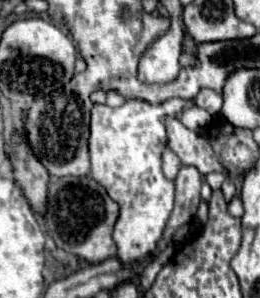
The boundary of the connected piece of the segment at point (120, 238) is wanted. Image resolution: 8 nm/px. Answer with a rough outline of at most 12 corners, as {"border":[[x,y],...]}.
{"border":[[185,100],[91,110],[91,176],[121,208],[125,268],[173,210],[161,118]]}

